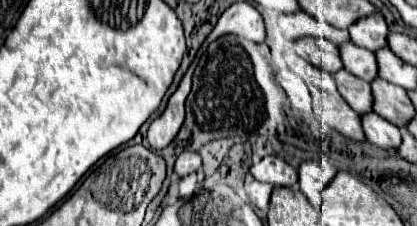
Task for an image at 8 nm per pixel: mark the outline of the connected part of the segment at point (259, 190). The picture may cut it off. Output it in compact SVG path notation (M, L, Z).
M247 174L247 178L245 178L245 194L249 196L249 202L255 204L259 210L267 210L269 208L271 190L273 190L271 184L257 182L255 178L251 178L251 174Z

